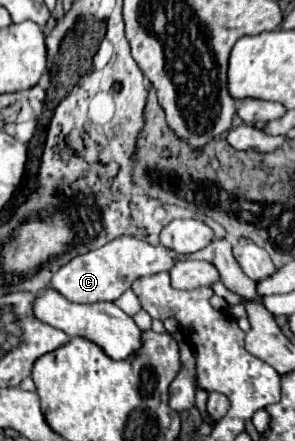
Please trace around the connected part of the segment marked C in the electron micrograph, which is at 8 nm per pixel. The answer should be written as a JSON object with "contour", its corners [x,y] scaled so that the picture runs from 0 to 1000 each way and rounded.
{"contour":[[[400,537],[325,569],[298,569],[285,578],[251,583],[224,601],[210,601],[169,633],[169,651],[203,660],[244,687],[346,687],[393,683],[468,628],[522,624],[542,615],[569,615],[590,601],[583,583],[556,560],[515,560],[495,546],[454,537]]]}

